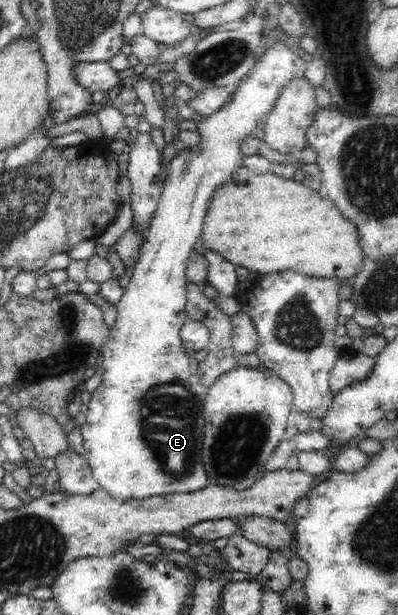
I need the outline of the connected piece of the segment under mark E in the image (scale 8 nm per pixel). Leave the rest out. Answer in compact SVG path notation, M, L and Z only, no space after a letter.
M275 41L275 43L269 48L262 48L262 53L259 56L253 72L249 72L242 81L236 85L235 92L232 96L232 101L225 103L222 109L219 109L215 114L208 117L203 117L196 126L197 134L199 134L199 143L191 148L183 148L178 152L178 155L168 163L168 170L163 177L163 190L154 212L148 232L146 233L144 243L141 246L140 258L135 263L133 274L130 277L128 285L124 288L124 294L121 301L116 305L118 314L116 315L116 322L113 328L110 330L110 336L104 343L102 350L103 355L103 368L104 373L102 376L101 384L97 387L96 392L93 392L91 402L89 402L89 413L86 416L86 423L80 427L81 434L83 436L83 444L85 448L85 457L87 462L90 464L92 475L94 479L100 484L105 491L107 491L113 498L121 501L128 500L143 500L149 497L161 497L173 493L192 493L196 490L201 490L205 486L209 485L209 479L207 471L203 466L202 459L202 446L204 437L204 401L208 394L208 389L201 383L200 374L198 373L200 362L194 357L189 358L185 353L185 347L183 345L181 335L181 328L183 324L188 320L188 313L186 310L186 287L188 286L186 278L187 262L193 248L195 248L195 242L199 240L202 228L204 225L204 218L207 214L208 208L210 207L209 200L213 196L216 189L221 184L229 181L229 178L243 167L243 160L246 155L246 151L252 148L252 136L251 132L255 130L255 126L265 121L267 114L270 110L273 110L281 90L294 80L295 78L301 78L305 76L306 63L299 54L295 53L287 43Z

